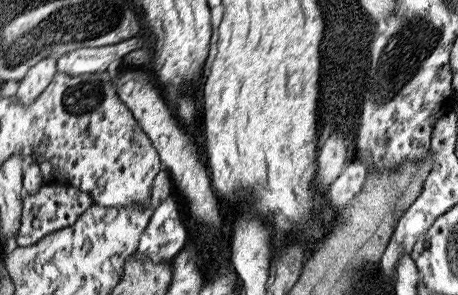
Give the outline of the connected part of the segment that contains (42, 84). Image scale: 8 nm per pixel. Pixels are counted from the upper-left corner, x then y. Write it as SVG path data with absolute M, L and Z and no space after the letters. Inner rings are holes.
M54 56L36 62L20 80L16 96L22 100L22 104L32 104L46 90L56 72L58 72L58 60Z

